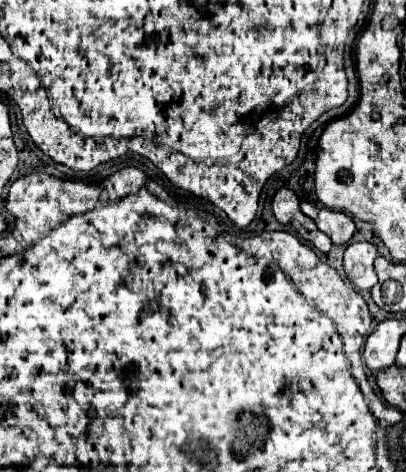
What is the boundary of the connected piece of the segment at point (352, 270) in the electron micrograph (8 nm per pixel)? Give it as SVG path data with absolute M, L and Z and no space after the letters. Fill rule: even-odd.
M372 242L350 244L344 252L344 270L348 280L358 290L370 290L378 282L374 272L374 260L378 258L378 248Z

